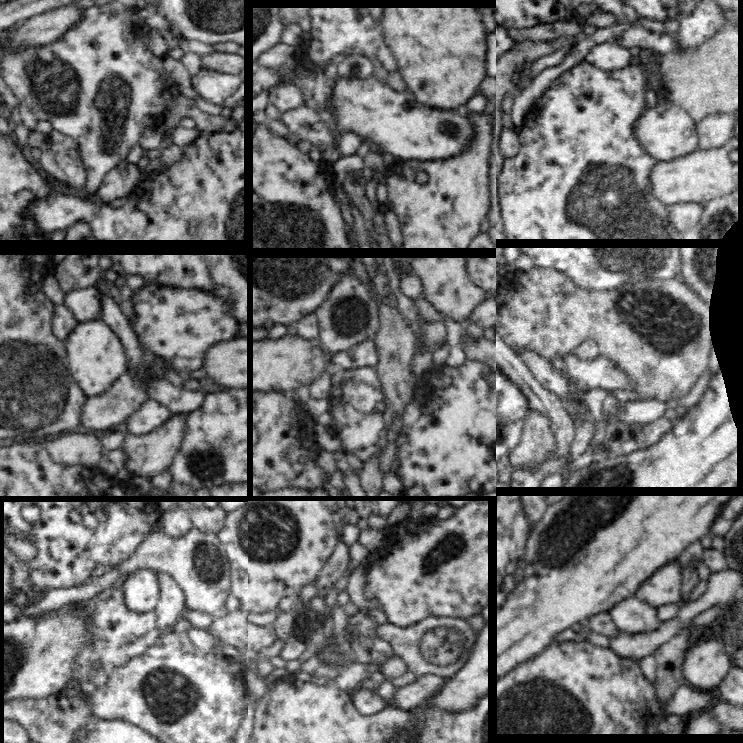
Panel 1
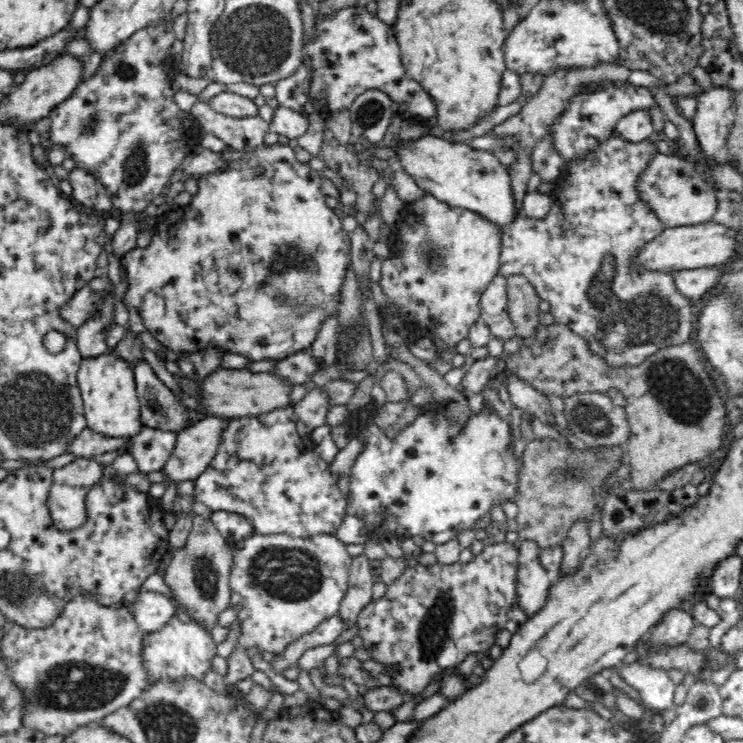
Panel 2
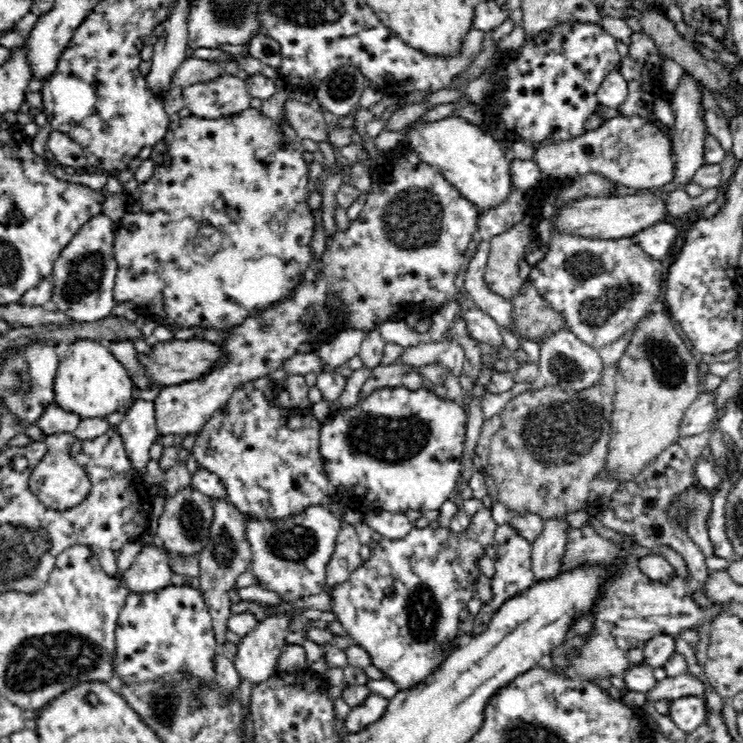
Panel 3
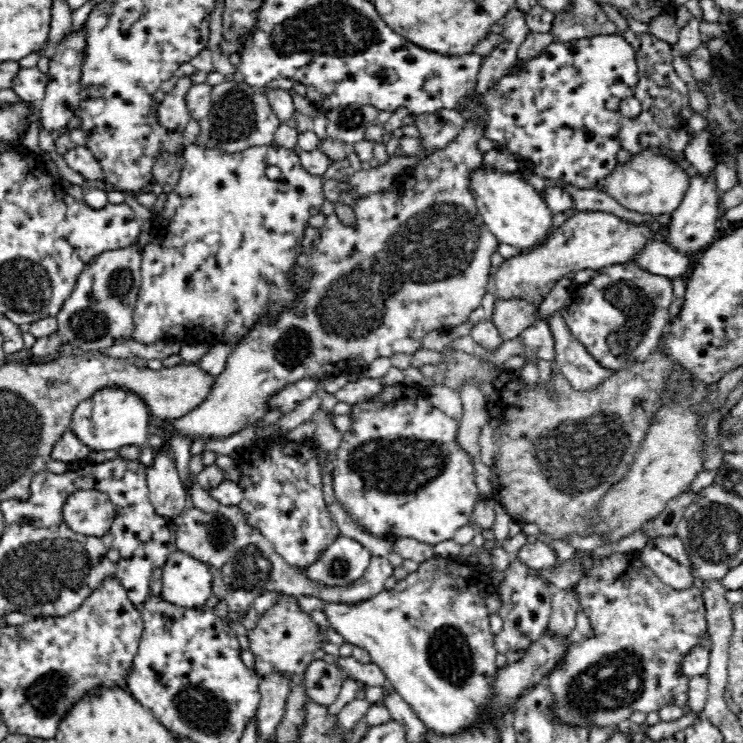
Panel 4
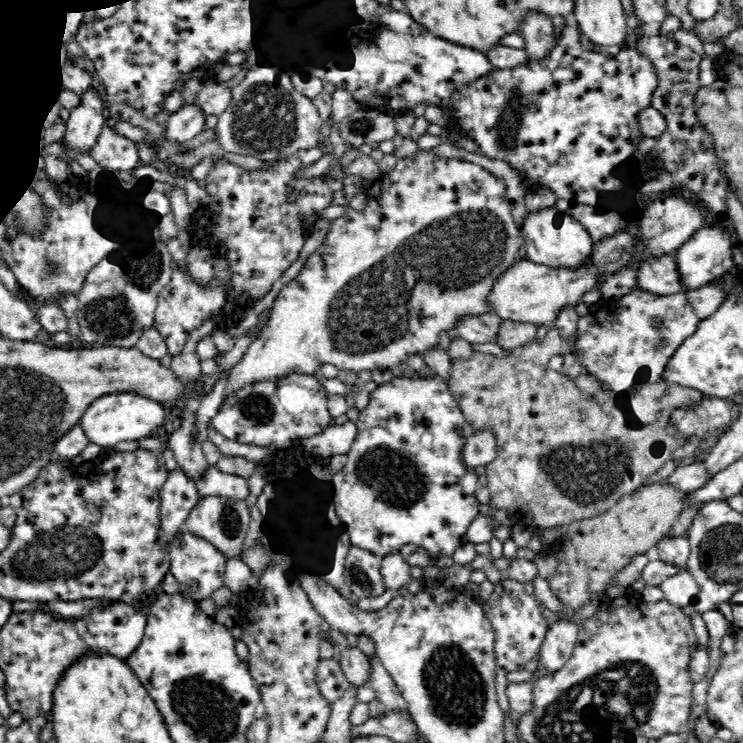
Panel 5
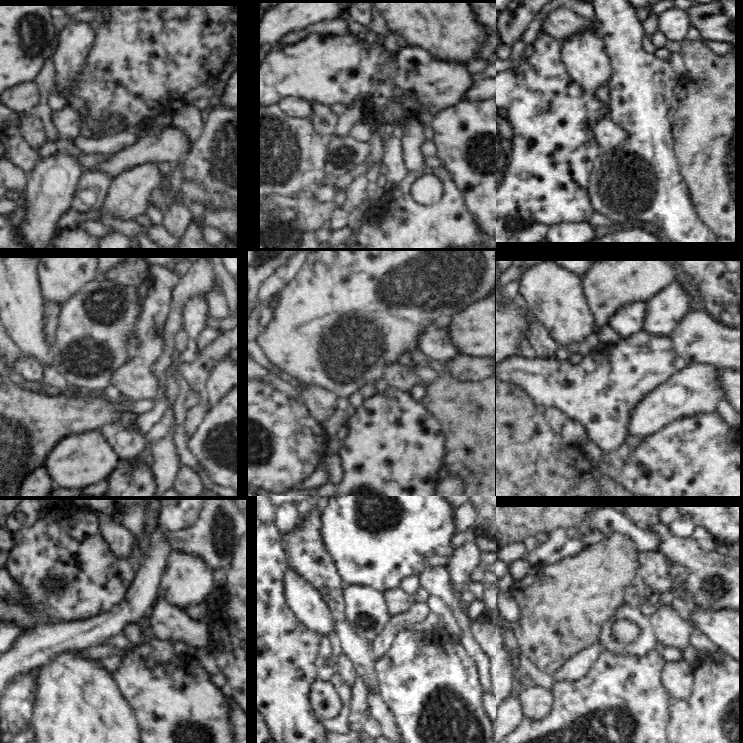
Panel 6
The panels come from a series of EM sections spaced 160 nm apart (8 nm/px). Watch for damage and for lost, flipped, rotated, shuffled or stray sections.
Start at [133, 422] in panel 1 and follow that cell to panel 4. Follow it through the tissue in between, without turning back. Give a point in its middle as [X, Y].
[166, 491]

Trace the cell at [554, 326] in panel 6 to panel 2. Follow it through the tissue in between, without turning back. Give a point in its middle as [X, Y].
[476, 181]

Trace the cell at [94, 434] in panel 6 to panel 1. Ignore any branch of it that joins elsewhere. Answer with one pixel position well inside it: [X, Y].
[96, 357]

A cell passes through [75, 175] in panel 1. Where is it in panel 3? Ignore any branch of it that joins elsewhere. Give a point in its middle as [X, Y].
[66, 152]

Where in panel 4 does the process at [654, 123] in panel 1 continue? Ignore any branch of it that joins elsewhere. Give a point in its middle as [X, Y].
[652, 183]

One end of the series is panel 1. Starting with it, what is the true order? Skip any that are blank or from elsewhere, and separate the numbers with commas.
1, 2, 3, 4, 5, 6

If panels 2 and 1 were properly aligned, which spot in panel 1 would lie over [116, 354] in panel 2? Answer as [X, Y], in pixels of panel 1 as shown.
[95, 327]

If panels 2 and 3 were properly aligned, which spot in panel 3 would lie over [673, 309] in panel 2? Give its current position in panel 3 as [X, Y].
[659, 266]

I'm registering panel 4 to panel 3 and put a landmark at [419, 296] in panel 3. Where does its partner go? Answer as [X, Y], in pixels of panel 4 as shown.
[448, 318]

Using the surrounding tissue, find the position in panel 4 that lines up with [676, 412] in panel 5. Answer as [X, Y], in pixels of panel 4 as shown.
[655, 393]

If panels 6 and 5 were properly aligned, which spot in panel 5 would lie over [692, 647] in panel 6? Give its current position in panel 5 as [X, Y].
[704, 612]

